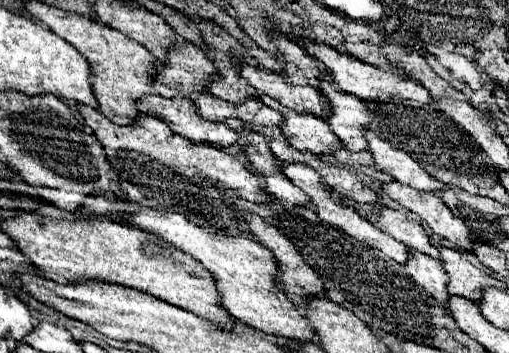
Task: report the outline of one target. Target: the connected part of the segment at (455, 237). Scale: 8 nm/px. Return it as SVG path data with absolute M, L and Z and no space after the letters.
M396 180L384 182L382 190L394 202L398 202L400 206L418 214L432 228L434 234L450 240L458 248L472 250L472 242L470 242L470 234L468 234L466 224L448 210L448 206L440 200L440 196L436 192L414 190L414 188L400 184Z

